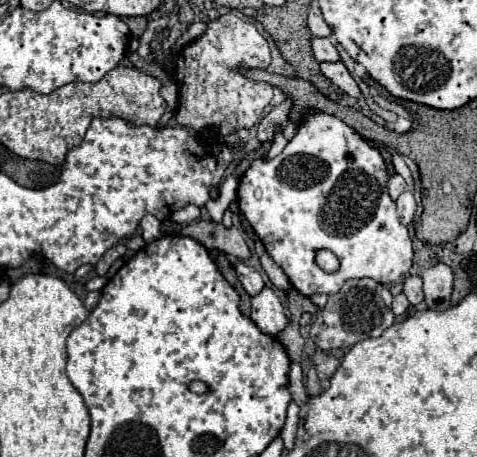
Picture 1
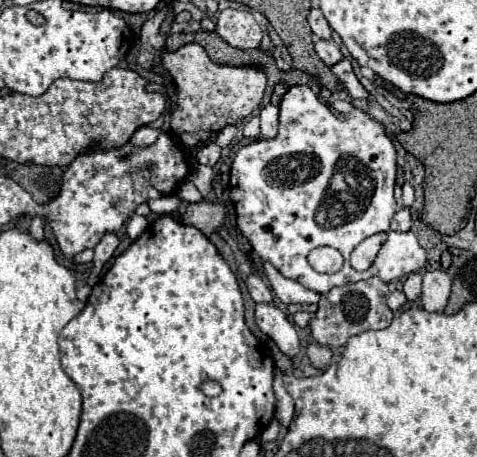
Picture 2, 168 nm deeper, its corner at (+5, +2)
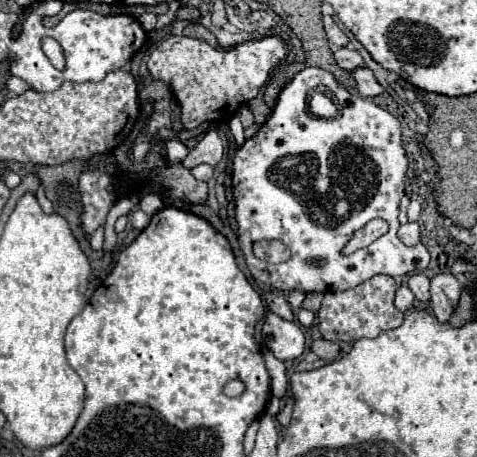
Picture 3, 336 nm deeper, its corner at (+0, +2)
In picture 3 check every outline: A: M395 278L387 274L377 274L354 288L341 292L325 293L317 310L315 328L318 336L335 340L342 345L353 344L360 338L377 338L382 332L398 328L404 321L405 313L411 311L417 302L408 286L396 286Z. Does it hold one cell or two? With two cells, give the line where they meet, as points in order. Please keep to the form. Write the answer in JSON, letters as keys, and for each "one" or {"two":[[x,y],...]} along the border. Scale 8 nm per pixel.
{"A":{"two":[[397,287],[394,295],[394,304],[404,313]]}}

